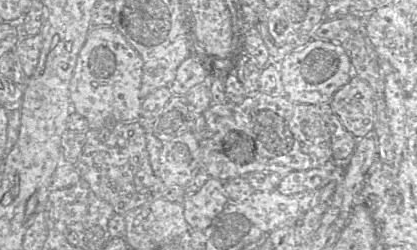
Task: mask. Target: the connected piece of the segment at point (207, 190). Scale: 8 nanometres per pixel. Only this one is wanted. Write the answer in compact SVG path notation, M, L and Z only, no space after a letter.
M210 177L196 192L186 194L182 203L184 217L190 228L205 230L229 202L224 182Z

